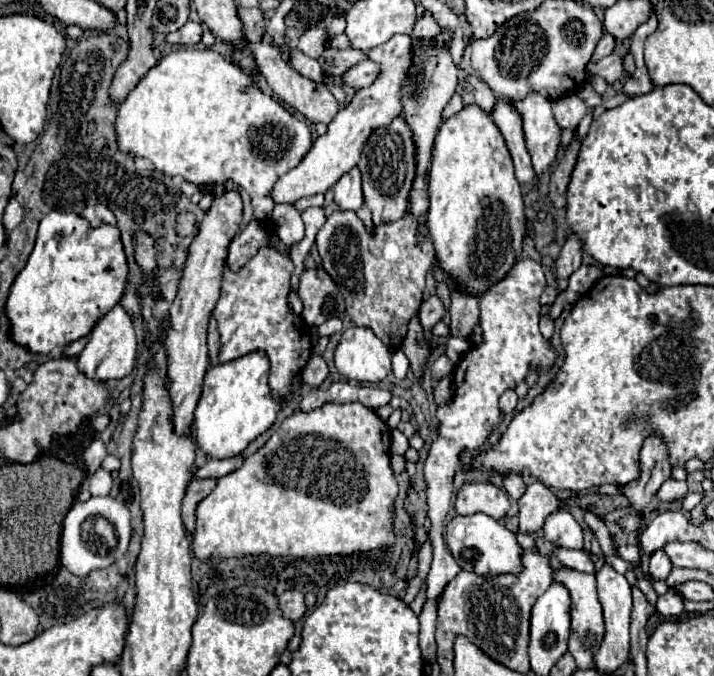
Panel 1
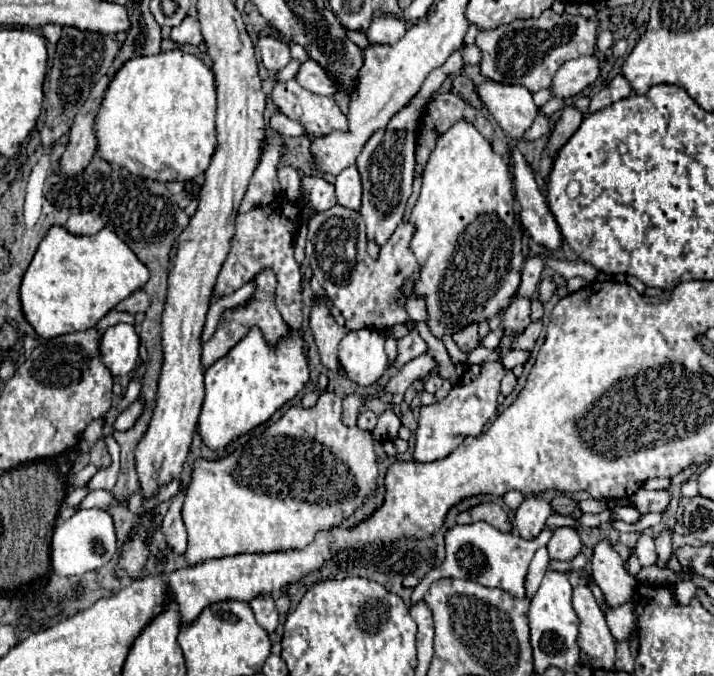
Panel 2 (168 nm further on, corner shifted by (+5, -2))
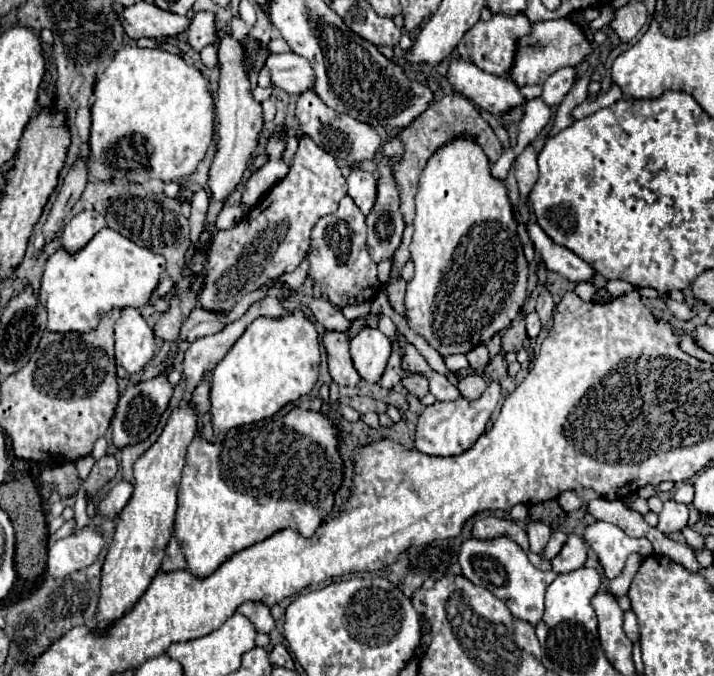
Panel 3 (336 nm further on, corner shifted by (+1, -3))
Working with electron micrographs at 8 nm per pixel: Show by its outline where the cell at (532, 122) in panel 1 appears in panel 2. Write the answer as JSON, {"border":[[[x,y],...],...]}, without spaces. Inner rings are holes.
{"border":[[[486,80],[478,88],[478,94],[508,138],[522,140],[524,132],[534,124],[534,118],[540,112],[532,100],[532,92],[522,86],[494,84]]]}

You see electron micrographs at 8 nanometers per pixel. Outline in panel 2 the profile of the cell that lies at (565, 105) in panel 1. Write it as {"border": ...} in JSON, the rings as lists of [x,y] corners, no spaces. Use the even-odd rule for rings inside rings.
{"border":[[[538,114],[538,118],[534,120],[530,132],[526,132],[526,140],[536,140],[540,136],[550,136],[554,130],[554,122],[546,116],[546,114]]]}

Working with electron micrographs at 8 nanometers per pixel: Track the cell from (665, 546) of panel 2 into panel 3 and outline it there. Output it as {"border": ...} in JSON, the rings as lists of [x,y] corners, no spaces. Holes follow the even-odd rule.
{"border":[[[674,499],[664,501],[664,509],[660,511],[660,521],[658,521],[658,531],[664,535],[670,535],[674,531],[680,531],[688,523],[688,505],[676,503]]]}

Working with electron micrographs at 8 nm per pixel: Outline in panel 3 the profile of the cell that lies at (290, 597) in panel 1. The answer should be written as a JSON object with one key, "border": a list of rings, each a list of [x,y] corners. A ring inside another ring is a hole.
{"border":[[[246,601],[238,607],[238,613],[246,615],[250,619],[250,623],[254,625],[254,629],[260,633],[270,633],[274,629],[274,619],[270,615],[270,609],[264,603]]]}

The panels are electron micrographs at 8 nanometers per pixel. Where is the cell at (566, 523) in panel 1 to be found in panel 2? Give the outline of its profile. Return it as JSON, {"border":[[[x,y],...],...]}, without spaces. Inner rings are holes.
{"border":[[[564,526],[552,532],[552,538],[546,548],[548,548],[550,558],[554,560],[572,560],[582,550],[582,542],[576,530]]]}

